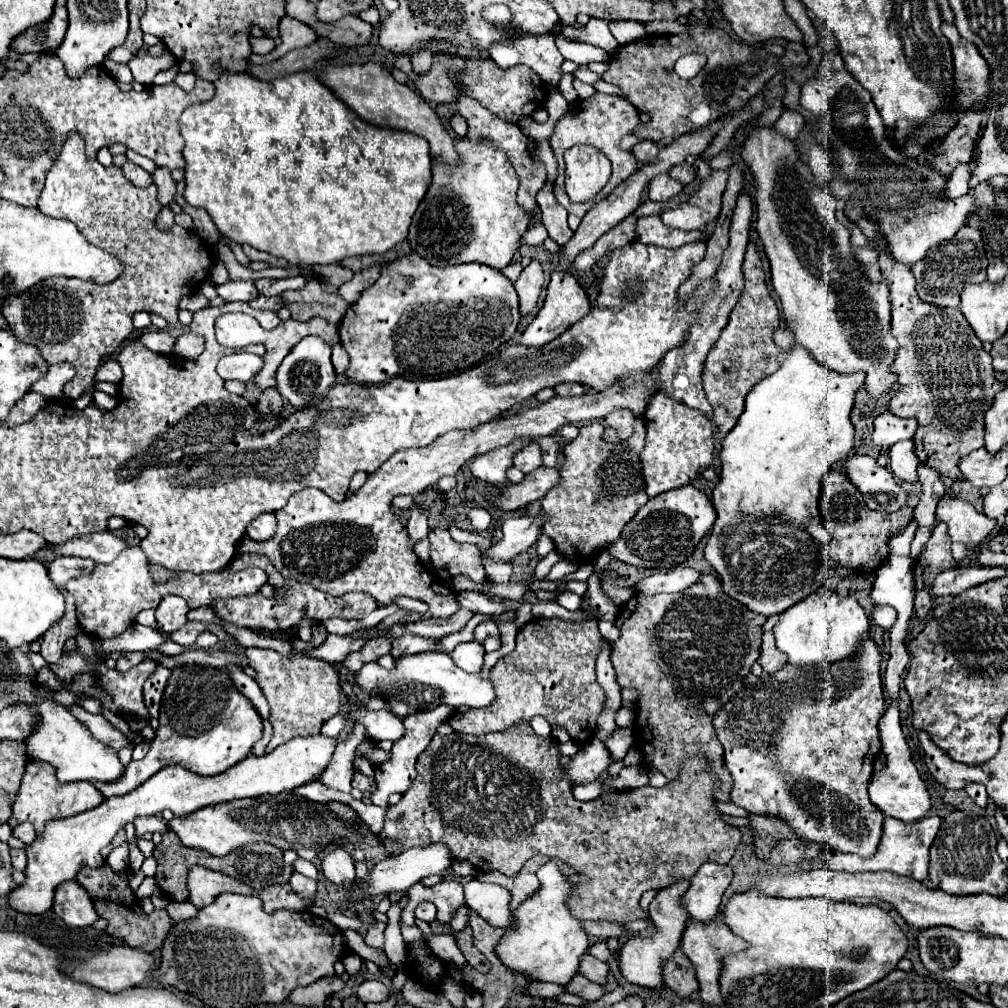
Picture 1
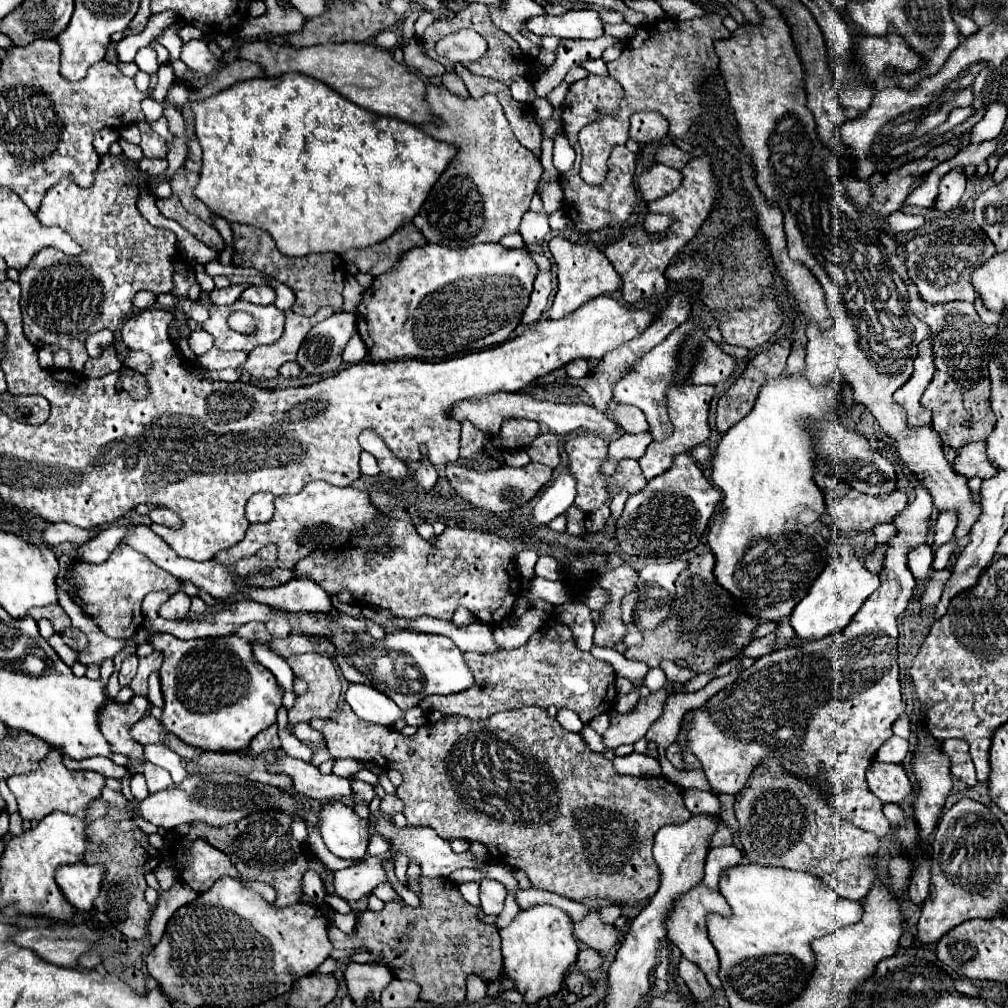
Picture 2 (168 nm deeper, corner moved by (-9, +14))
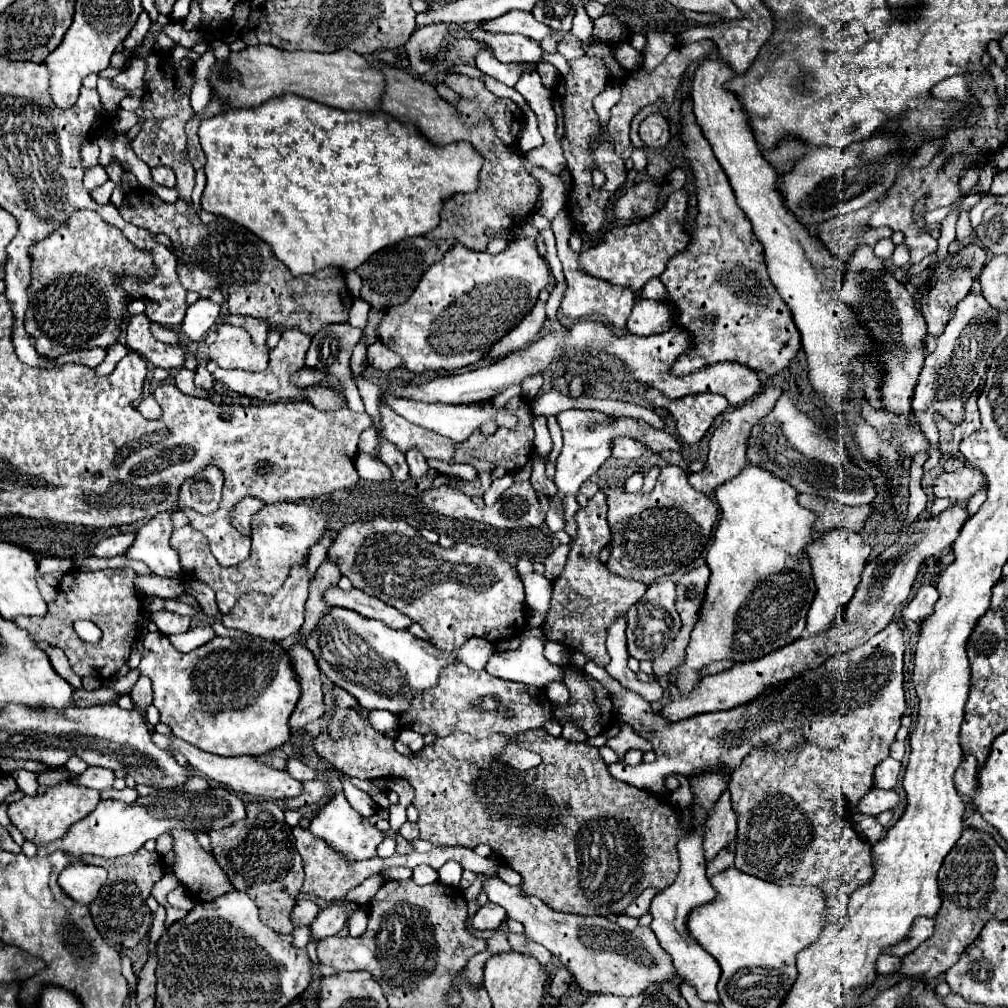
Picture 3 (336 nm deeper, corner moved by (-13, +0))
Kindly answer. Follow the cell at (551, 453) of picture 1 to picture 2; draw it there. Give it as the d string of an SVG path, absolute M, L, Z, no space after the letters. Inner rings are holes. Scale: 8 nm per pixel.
M541 434L537 436L537 440L533 440L525 452L529 454L531 462L539 462L545 464L549 468L557 468L559 466L559 442L555 434Z

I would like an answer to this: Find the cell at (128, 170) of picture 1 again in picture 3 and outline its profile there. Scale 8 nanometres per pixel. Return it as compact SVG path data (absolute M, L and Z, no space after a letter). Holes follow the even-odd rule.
M157 166L157 168L151 168L151 176L157 184L161 186L167 186L167 188L173 188L175 186L175 174L171 168L167 166Z

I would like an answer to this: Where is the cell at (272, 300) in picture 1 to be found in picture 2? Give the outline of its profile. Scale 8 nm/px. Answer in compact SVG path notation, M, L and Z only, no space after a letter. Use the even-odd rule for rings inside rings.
M249 286L249 288L243 290L239 300L259 304L259 306L267 306L267 304L273 304L275 290L271 286Z

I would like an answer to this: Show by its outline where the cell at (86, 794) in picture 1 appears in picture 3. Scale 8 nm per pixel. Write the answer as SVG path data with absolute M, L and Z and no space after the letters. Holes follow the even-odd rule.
M63 782L63 784L55 784L53 788L47 788L45 794L41 796L25 796L19 802L11 802L9 804L9 818L13 824L17 824L17 828L23 832L25 840L39 844L57 840L61 836L67 834L67 830L81 818L85 818L87 814L91 814L97 806L97 802L101 800L99 790L87 788L87 786L79 786L73 782Z

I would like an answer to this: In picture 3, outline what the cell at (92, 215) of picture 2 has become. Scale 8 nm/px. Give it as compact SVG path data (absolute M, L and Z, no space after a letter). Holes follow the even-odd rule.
M77 210L69 216L69 222L55 228L45 240L33 244L29 248L31 256L31 284L27 288L29 306L25 312L25 330L33 336L35 348L39 354L47 358L57 358L67 352L75 350L89 350L89 348L107 348L115 344L121 336L123 312L129 306L131 298L121 288L121 276L135 276L139 280L151 280L155 276L155 264L151 252L133 248L129 240L123 236L121 230L113 230L95 210Z

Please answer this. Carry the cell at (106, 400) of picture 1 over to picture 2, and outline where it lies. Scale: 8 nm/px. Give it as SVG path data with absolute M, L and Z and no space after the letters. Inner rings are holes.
M123 370L121 374L121 382L119 382L119 388L125 390L131 398L135 400L143 400L147 394L149 394L149 388L147 388L147 382L145 382L145 376L143 374L137 374L133 370Z

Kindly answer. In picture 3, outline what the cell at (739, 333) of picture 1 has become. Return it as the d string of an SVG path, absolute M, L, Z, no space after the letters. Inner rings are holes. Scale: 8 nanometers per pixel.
M765 386L757 396L753 396L753 400L745 402L745 406L737 406L723 414L723 422L719 424L719 428L713 432L713 436L709 440L709 456L707 456L705 468L701 472L689 476L689 482L695 490L699 490L707 496L713 496L713 492L719 484L731 480L733 476L737 476L743 470L745 460L747 460L747 442L751 436L751 428L773 410L781 392L783 392L781 386Z

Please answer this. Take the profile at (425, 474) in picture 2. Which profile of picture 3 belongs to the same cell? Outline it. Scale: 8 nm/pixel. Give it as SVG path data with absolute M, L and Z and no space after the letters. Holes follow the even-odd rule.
M409 450L409 454L405 454L405 456L407 456L409 470L411 470L411 478L415 482L423 482L427 478L429 470L431 470L429 464L427 464L427 460L423 458L423 454L417 452L417 450Z

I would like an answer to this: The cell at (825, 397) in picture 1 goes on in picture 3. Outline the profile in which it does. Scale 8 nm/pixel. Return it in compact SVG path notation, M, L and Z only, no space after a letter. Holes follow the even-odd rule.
M745 464L735 480L727 480L725 484L717 486L715 500L721 508L721 520L715 528L715 536L707 552L711 578L707 584L703 608L699 612L699 624L691 632L687 658L673 670L675 684L683 694L697 686L697 672L713 660L755 660L801 638L807 610L815 598L815 582L811 578L811 564L805 556L805 548L813 542L811 528L817 518L813 512L797 504L797 496L799 492L789 482L773 476L773 472L757 464Z

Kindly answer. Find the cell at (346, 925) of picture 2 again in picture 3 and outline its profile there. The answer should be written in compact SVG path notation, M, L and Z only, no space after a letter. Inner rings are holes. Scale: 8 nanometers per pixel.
M357 908L357 910L351 914L347 926L349 926L349 934L351 934L351 936L361 936L361 934L365 932L365 928L367 928L367 914L365 914L365 910Z

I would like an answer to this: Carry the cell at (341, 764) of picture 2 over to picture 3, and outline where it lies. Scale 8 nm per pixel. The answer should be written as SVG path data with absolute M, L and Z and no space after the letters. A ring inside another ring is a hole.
M313 780L313 782L303 782L305 790L301 796L285 800L287 808L301 808L301 806L311 806L319 802L327 792L329 792L329 782L327 780Z

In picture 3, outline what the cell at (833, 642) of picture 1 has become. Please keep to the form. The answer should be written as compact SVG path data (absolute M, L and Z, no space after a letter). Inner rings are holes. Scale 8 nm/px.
M835 528L817 538L811 546L805 548L805 552L813 566L813 580L817 584L817 594L809 608L807 628L803 636L815 636L829 630L833 626L833 620L837 620L841 608L849 604L849 600L853 598L857 584L861 580L861 572L871 554L871 546L865 544L857 532L851 532L847 528Z

